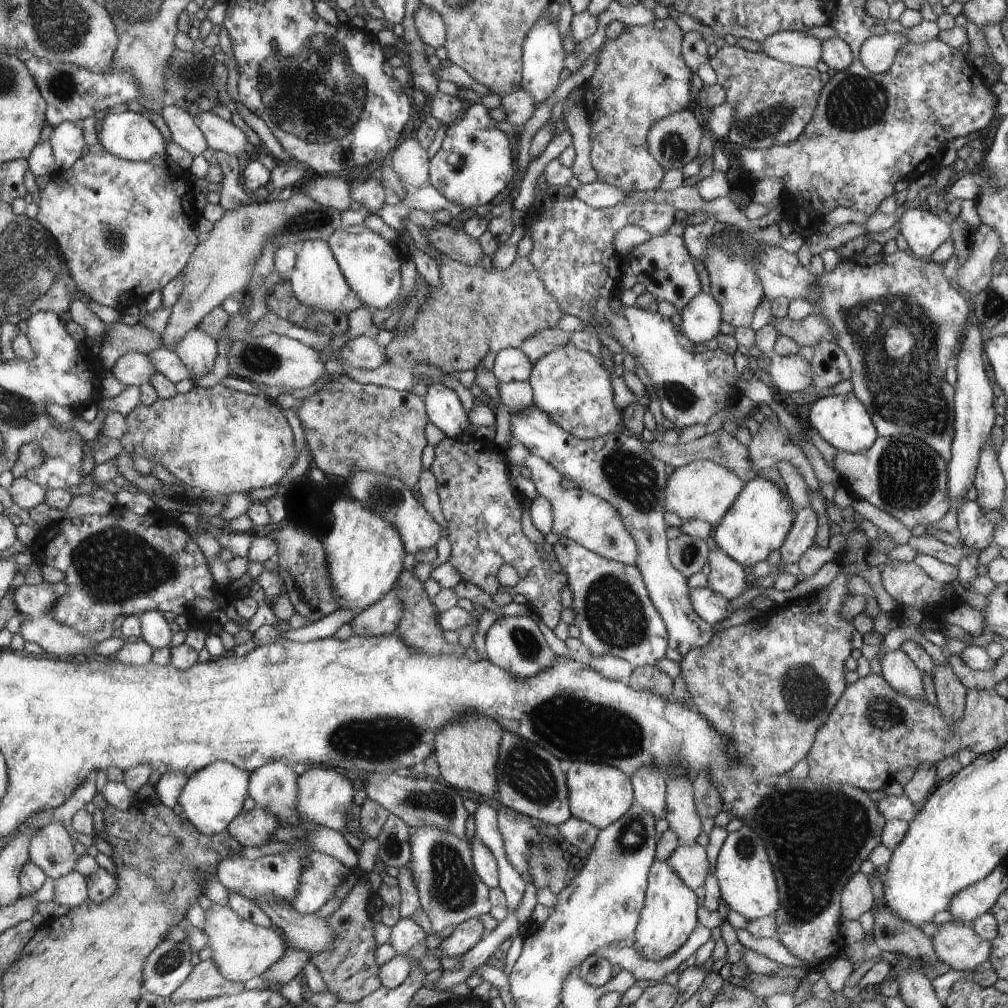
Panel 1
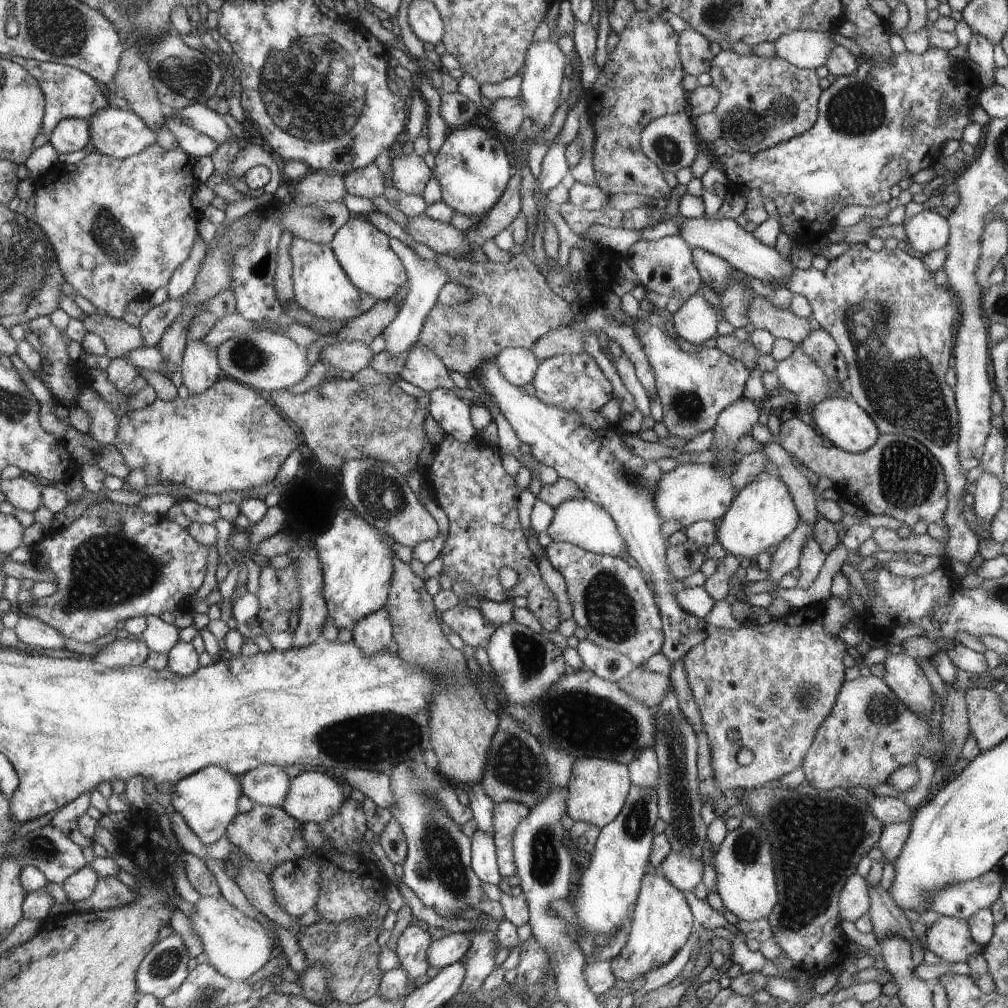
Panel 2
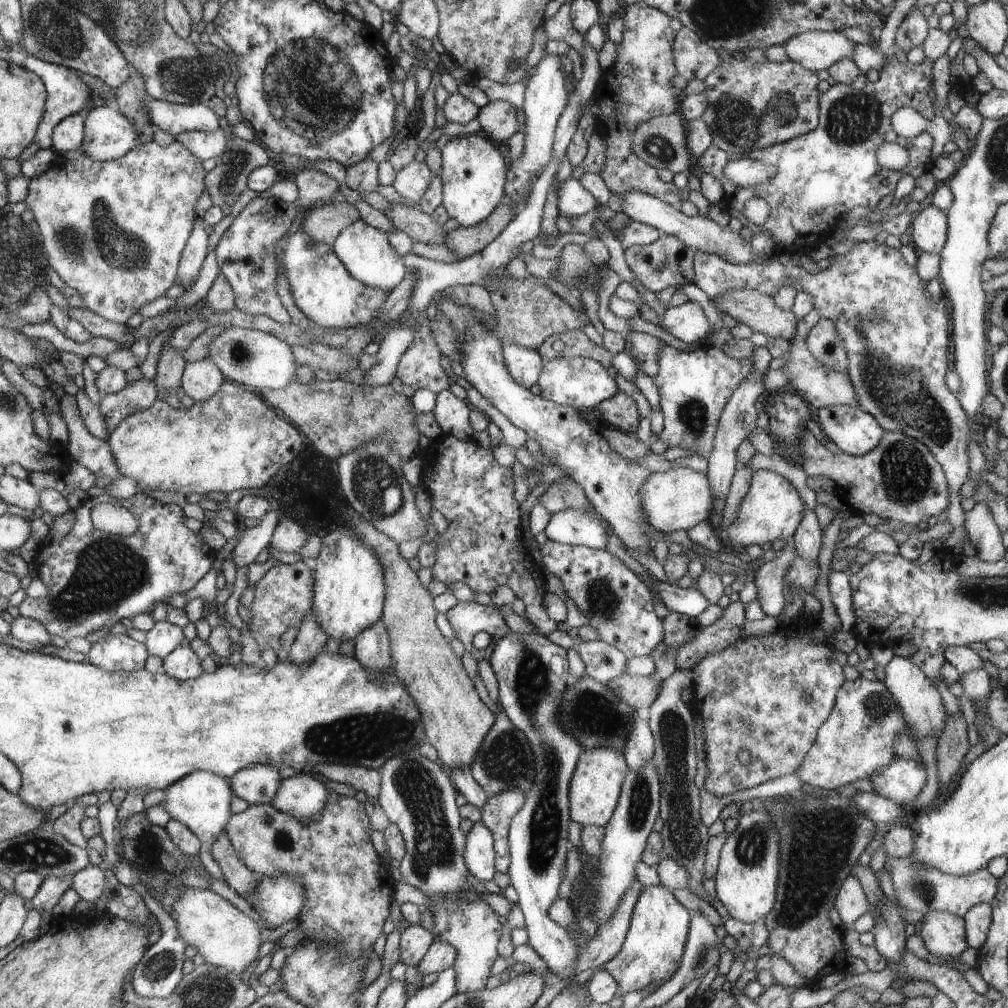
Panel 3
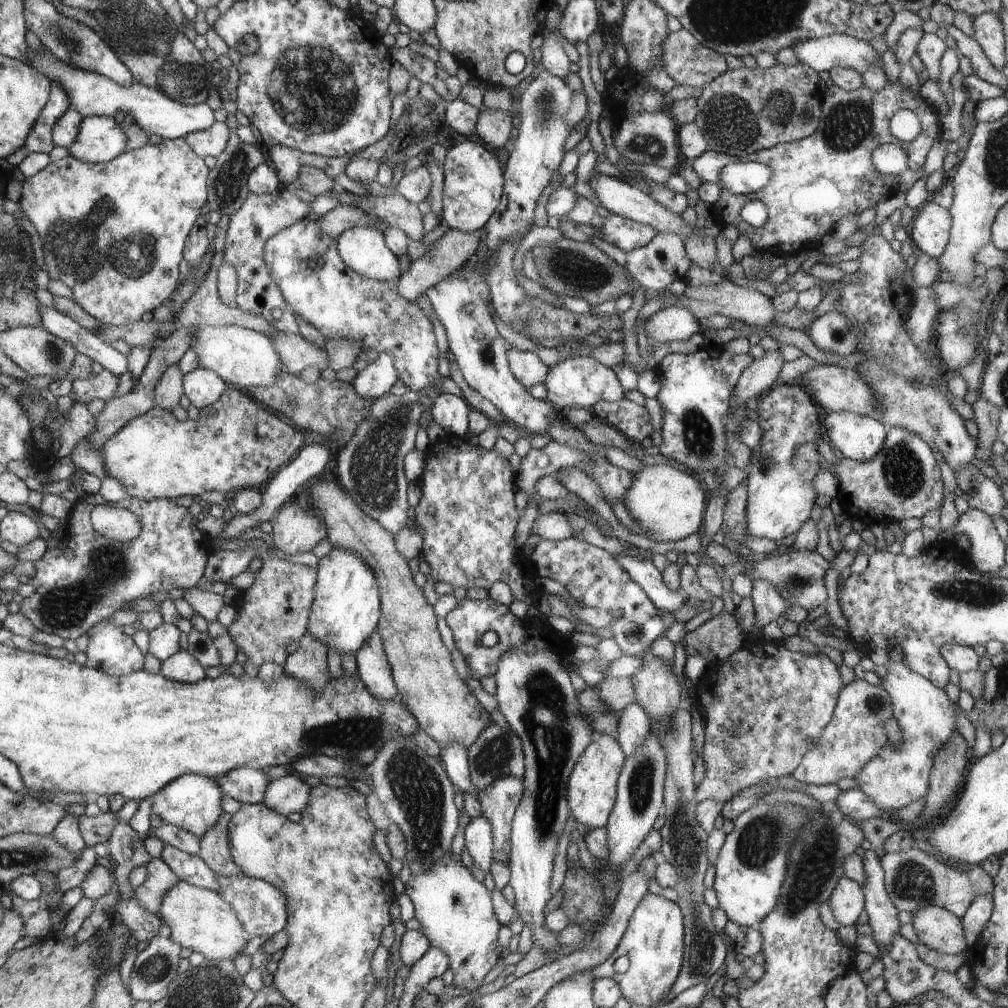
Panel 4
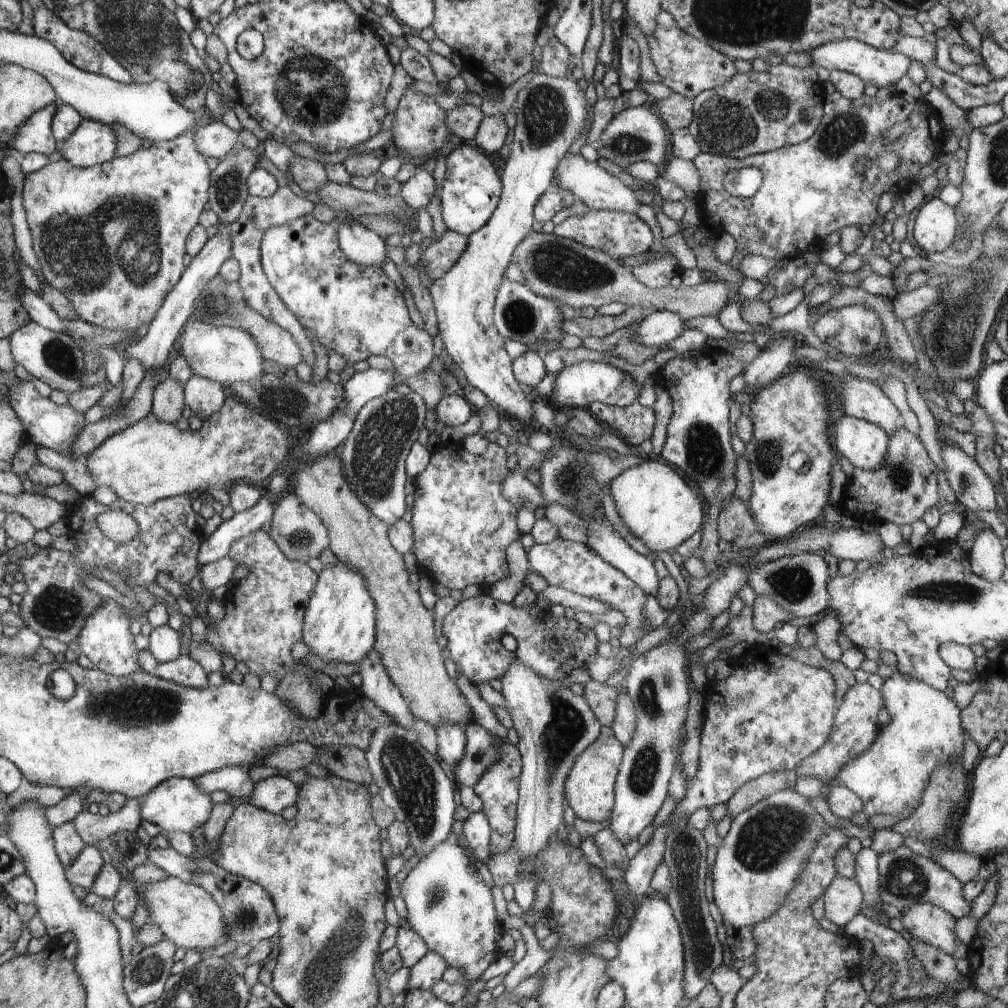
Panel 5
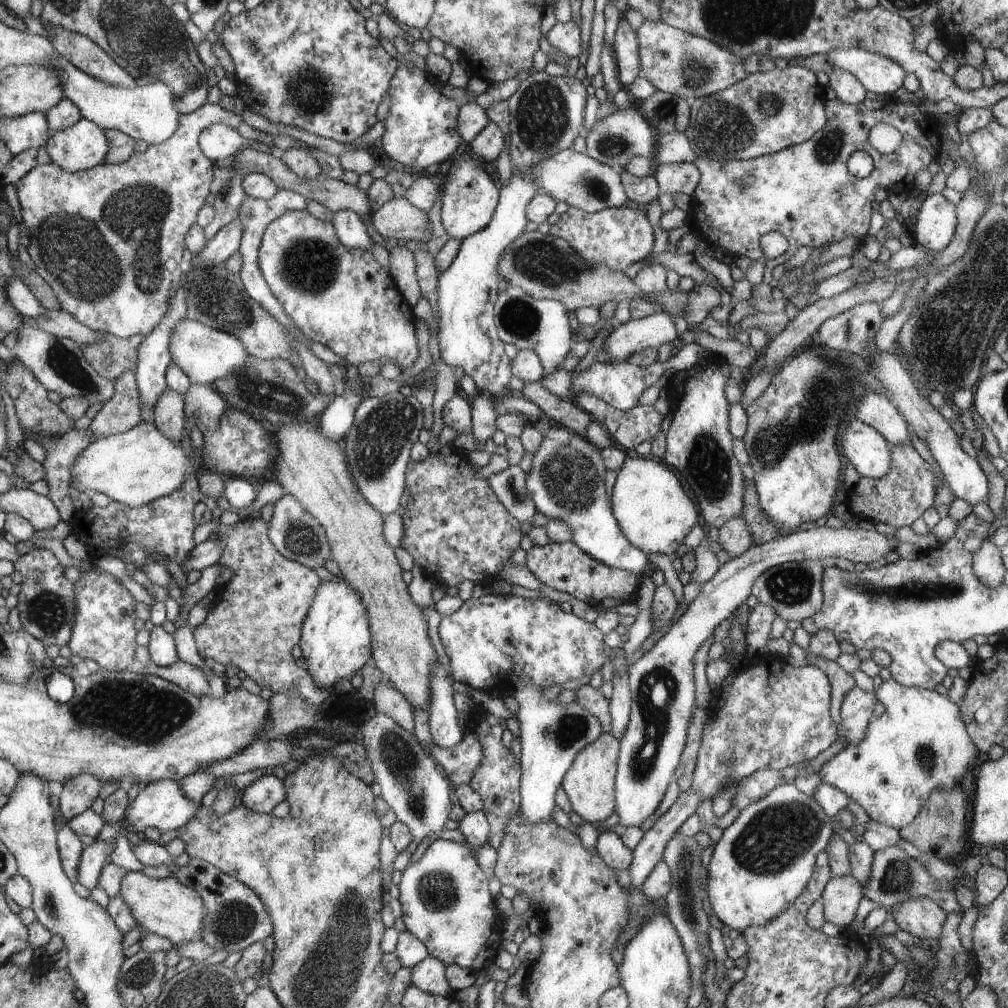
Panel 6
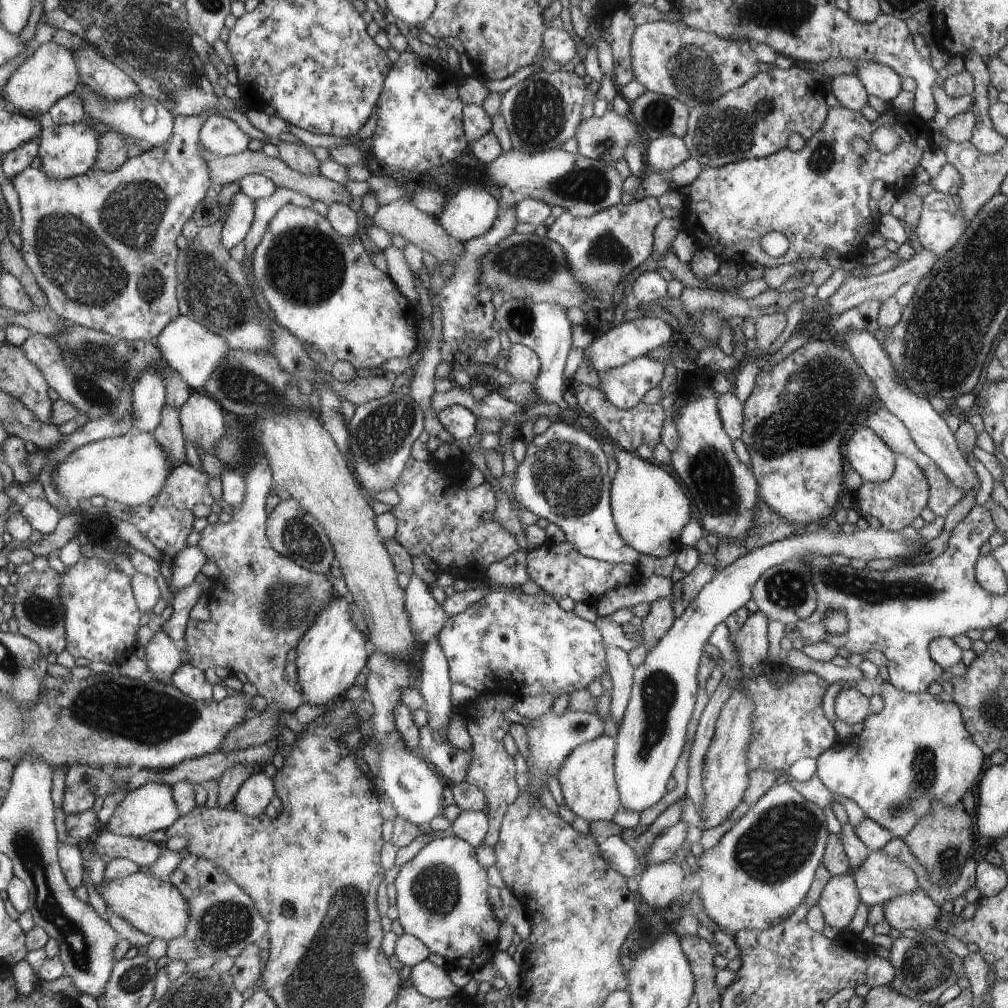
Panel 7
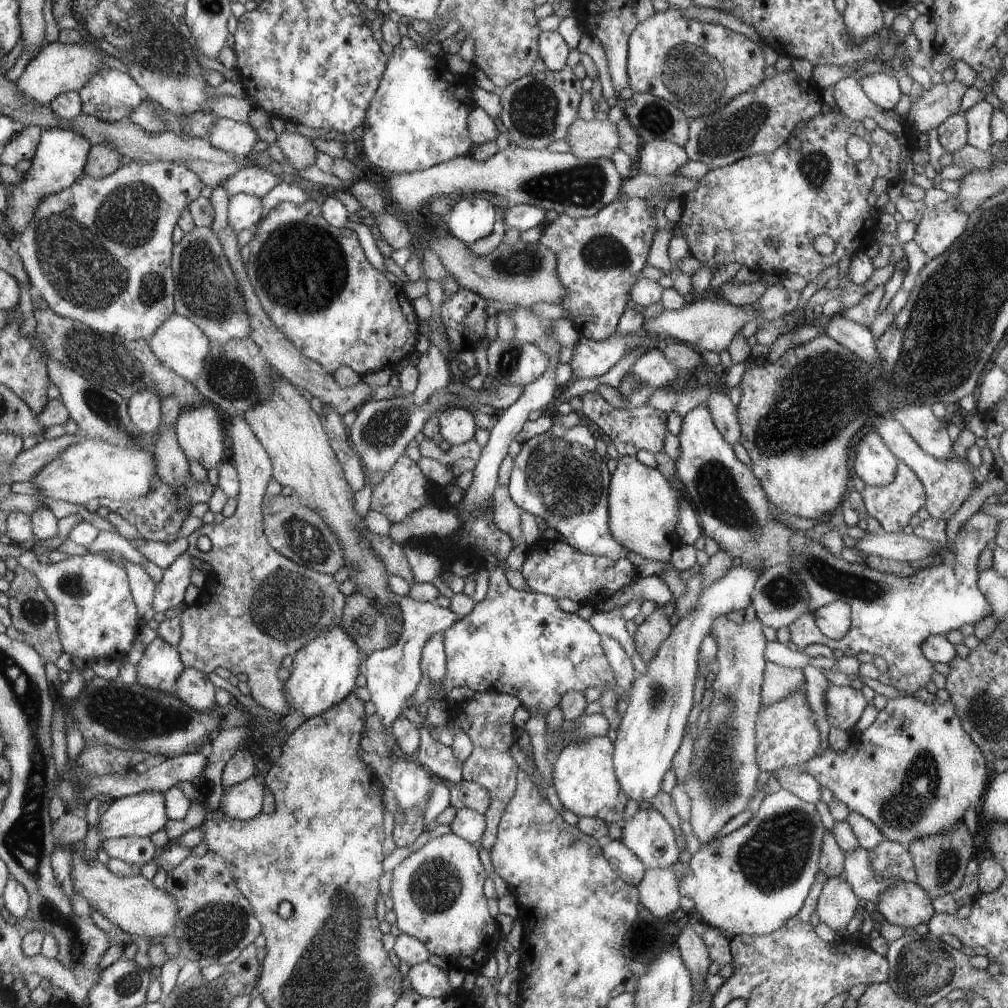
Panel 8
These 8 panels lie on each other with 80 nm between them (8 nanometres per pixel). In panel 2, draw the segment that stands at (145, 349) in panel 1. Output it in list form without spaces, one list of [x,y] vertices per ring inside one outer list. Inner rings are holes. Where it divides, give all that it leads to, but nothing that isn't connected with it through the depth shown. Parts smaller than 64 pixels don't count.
[[[99,312],[82,316],[81,322],[88,333],[96,334],[104,340],[106,355],[112,360],[144,348],[144,336],[139,328],[129,326],[122,319],[117,320]]]

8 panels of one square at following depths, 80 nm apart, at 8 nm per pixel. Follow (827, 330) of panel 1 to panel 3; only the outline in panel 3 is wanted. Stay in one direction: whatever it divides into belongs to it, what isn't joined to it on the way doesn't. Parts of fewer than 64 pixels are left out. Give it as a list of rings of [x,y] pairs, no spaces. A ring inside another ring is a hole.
[[[730,290],[714,301],[717,310],[732,316],[737,322],[762,332],[770,338],[793,340],[798,324],[797,316],[790,310],[776,306],[773,297],[754,290]]]

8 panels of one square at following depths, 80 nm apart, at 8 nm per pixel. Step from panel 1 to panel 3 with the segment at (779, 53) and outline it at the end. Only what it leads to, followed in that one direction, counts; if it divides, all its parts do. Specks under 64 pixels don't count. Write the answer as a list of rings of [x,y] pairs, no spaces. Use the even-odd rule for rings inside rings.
[[[806,31],[793,36],[782,46],[790,61],[820,72],[838,61],[853,61],[854,45],[855,42],[841,32]]]

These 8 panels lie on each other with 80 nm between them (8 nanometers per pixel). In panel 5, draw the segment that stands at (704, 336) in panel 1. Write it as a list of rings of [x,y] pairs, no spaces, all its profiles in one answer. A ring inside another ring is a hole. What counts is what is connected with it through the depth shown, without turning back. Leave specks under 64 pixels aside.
[[[653,311],[637,324],[631,341],[646,346],[668,345],[685,331],[683,321],[677,314]]]

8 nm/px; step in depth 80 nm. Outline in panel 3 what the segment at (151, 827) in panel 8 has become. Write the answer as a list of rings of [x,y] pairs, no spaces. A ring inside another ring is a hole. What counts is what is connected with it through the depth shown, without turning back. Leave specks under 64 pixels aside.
[[[194,771],[163,791],[165,796],[164,800],[159,802],[160,806],[170,814],[171,819],[180,821],[201,840],[201,861],[214,878],[222,879],[226,883],[219,864],[212,858],[211,848],[219,834],[226,830],[228,819],[233,815],[230,811],[233,797],[230,780],[206,771]]]

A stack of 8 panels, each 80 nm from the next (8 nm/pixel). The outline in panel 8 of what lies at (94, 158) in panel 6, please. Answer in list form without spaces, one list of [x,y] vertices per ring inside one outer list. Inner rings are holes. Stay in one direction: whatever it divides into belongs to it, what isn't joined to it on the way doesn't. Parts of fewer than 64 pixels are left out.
[[[54,127],[43,129],[39,138],[35,155],[31,158],[32,165],[26,173],[23,183],[8,185],[6,208],[2,211],[5,225],[1,230],[10,240],[10,244],[18,244],[20,235],[32,222],[33,212],[45,196],[59,193],[71,187],[85,170],[87,160],[90,158],[92,144],[86,137],[81,137],[74,130]]]

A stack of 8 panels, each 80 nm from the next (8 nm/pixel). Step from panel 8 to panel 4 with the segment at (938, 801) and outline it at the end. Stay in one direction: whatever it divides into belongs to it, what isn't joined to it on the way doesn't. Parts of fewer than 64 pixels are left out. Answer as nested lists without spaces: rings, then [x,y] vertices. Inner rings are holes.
[[[905,662],[888,664],[888,674],[881,679],[881,687],[890,695],[893,717],[898,721],[902,743],[900,748],[888,741],[867,765],[854,776],[856,789],[861,790],[886,816],[920,798],[929,789],[929,774],[936,753],[957,730],[957,703],[948,699],[944,689],[938,688],[916,674]]]

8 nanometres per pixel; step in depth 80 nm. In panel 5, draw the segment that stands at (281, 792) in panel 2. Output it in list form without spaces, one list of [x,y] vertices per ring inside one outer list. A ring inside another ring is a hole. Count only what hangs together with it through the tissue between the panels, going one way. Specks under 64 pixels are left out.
[[[224,767],[197,776],[194,780],[201,787],[201,790],[208,794],[215,790],[224,790],[230,797],[240,796],[240,798],[246,798],[246,796],[249,796],[251,798],[256,783],[250,780],[248,771],[242,767]]]

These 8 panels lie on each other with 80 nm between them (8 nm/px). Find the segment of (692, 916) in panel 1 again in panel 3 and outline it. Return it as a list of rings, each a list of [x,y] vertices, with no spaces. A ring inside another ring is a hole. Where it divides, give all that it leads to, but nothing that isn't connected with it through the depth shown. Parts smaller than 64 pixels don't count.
[[[647,886],[636,901],[629,929],[616,956],[601,967],[616,980],[620,995],[642,991],[647,997],[662,988],[678,970],[690,924],[690,911],[680,904],[672,890],[659,886]]]

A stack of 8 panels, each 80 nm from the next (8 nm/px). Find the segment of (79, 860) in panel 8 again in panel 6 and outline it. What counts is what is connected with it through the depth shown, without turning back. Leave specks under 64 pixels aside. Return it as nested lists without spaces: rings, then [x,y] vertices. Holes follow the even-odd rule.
[[[128,871],[122,879],[119,895],[130,908],[136,922],[147,933],[161,936],[172,944],[203,935],[203,928],[206,927],[206,902],[194,889],[189,889],[174,876],[153,879],[140,871]]]

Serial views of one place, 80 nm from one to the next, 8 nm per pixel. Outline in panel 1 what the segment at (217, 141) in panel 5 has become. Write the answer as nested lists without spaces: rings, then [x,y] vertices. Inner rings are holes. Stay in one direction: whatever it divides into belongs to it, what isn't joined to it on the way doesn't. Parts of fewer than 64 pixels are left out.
[[[167,102],[160,110],[160,114],[164,117],[174,143],[188,151],[193,157],[202,155],[206,148],[209,148],[190,110]]]

